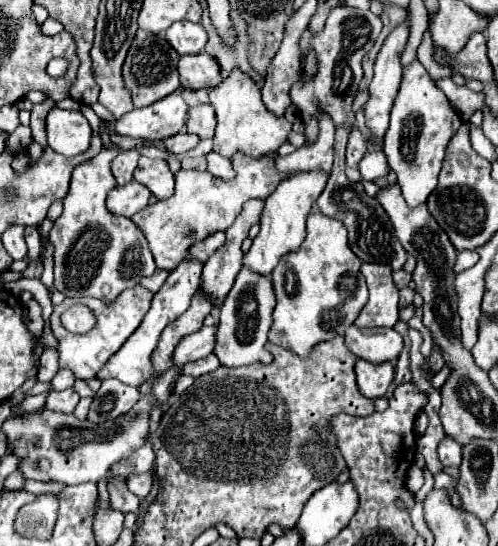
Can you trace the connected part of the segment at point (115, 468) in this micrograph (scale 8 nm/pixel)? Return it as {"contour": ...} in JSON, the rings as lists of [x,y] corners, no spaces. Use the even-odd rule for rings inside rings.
{"contour":[[[146,439],[144,445],[136,449],[128,459],[114,463],[110,469],[112,469],[112,475],[122,475],[126,479],[130,471],[146,471],[146,467],[152,467],[152,465],[154,465],[154,451],[150,441]]]}

